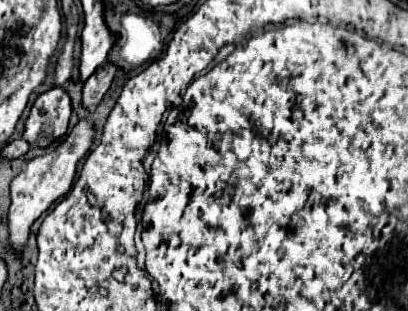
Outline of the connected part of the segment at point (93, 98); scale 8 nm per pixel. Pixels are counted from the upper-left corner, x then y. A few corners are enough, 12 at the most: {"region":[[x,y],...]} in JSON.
{"region":[[106,63],[84,83],[82,107],[94,111],[116,67]]}

